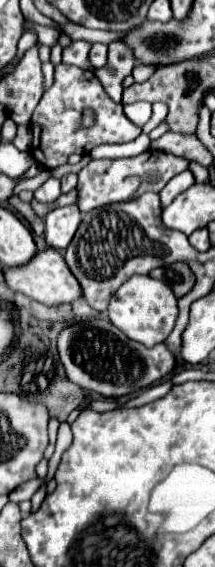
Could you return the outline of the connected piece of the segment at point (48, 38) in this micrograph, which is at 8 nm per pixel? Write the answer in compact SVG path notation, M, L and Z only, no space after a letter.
M25 21L25 29L35 29L35 31L37 31L37 37L39 37L39 43L43 43L43 45L47 45L47 47L53 47L53 45L57 45L59 31L51 29L51 27L35 25L35 23L31 23L31 21Z

